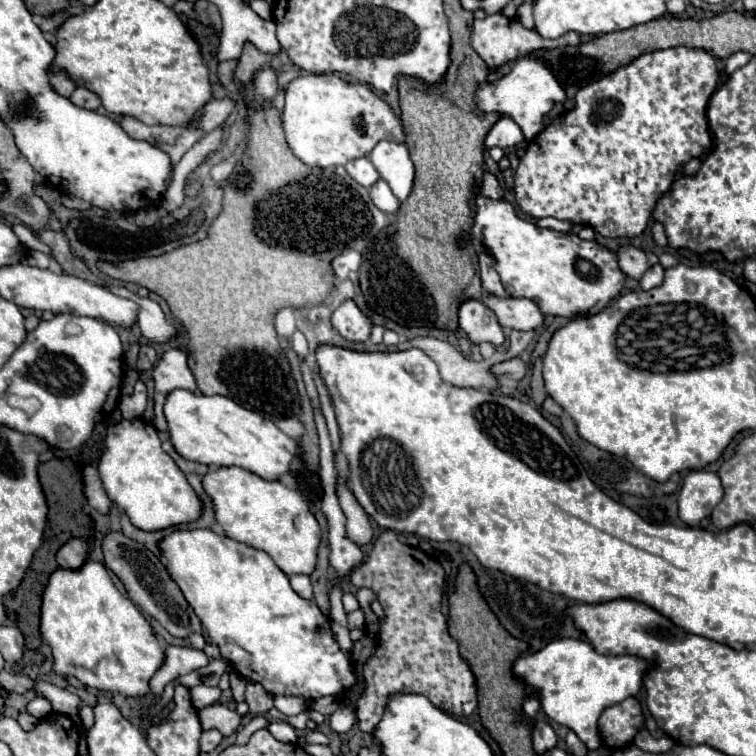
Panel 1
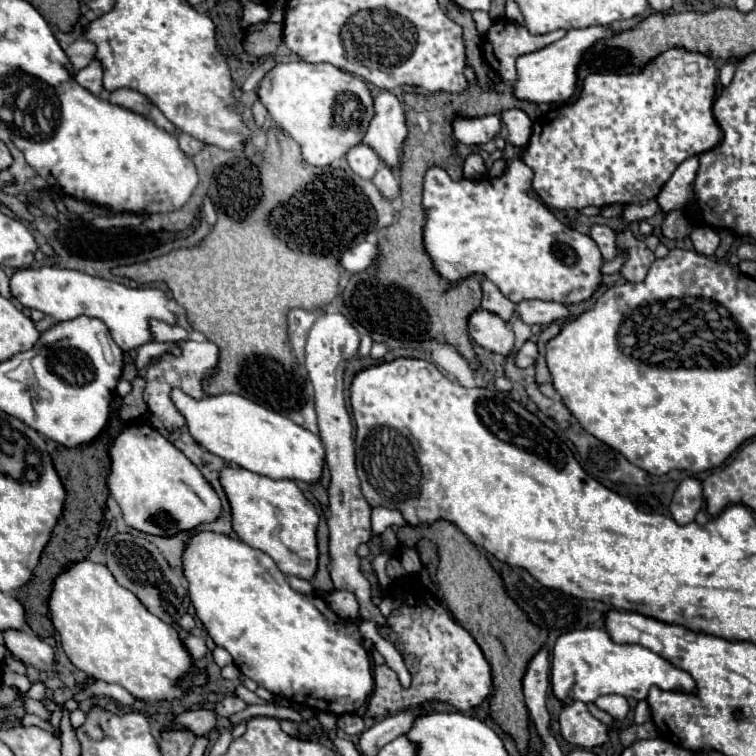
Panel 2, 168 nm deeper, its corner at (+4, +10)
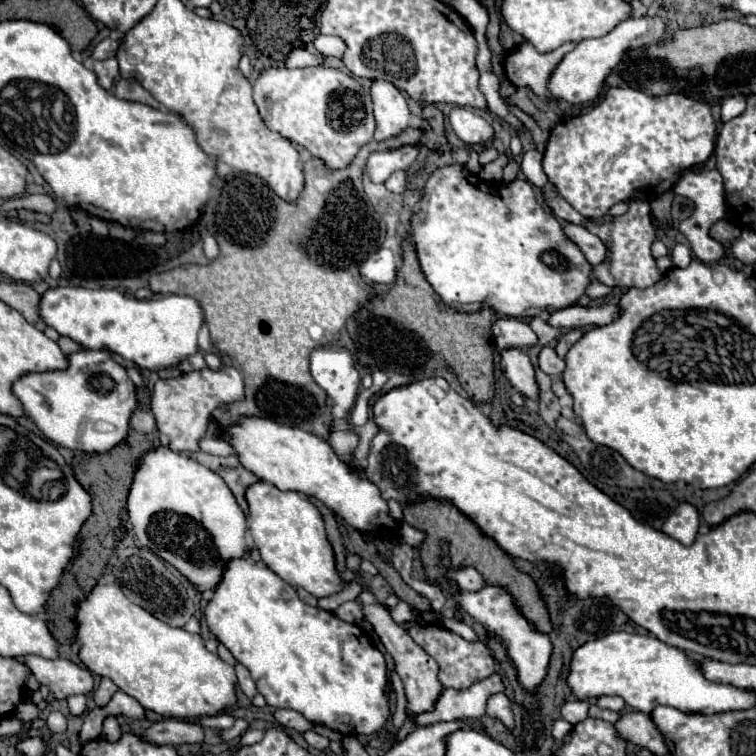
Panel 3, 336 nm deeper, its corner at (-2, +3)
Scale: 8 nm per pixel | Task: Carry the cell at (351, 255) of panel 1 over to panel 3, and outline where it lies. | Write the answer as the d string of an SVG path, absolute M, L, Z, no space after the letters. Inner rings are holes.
M382 247L360 265L360 273L374 283L392 283L396 279L396 255Z

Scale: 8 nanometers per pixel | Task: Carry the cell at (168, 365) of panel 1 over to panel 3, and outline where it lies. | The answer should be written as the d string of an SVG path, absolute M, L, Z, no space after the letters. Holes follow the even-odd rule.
M222 363L218 371L210 367L184 373L172 379L158 379L152 391L152 413L158 425L158 431L170 439L172 451L198 451L198 439L204 435L210 413L222 405L244 399L244 381L242 373Z

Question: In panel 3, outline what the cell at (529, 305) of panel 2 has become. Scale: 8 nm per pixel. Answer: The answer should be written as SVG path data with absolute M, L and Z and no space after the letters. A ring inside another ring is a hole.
M604 305L604 307L566 307L552 311L548 317L548 325L556 329L582 329L582 327L594 327L594 325L606 325L614 321L618 315L616 305Z

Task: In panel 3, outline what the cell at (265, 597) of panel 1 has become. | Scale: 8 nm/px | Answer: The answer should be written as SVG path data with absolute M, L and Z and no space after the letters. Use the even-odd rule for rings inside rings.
M248 559L228 561L204 615L216 639L228 647L238 663L248 667L258 693L264 695L268 705L294 709L310 723L326 725L344 735L368 735L384 725L388 717L384 655L370 643L368 635L358 625L346 623L332 612L300 601L296 589L282 581L272 569Z

